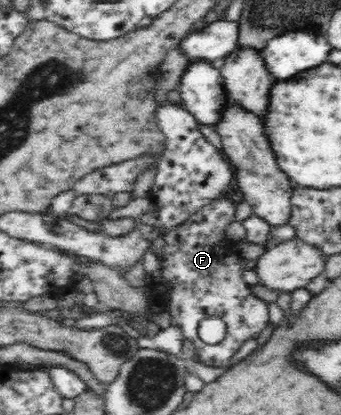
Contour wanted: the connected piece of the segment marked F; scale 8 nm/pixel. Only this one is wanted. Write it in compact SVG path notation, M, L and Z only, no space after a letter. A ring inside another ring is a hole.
M236 189L225 192L220 197L212 200L209 204L202 206L193 216L183 222L172 226L164 232L163 246L159 248L156 255L157 274L153 280L146 278L147 285L143 287L148 304L160 308L160 311L169 314L169 325L175 326L182 332L184 340L191 340L195 346L195 357L207 366L229 366L235 352L241 348L241 344L249 338L257 338L261 330L269 320L269 303L261 300L255 292L253 285L245 282L245 272L247 266L245 259L233 252L233 244L227 238L227 228L231 222L237 220L237 205L241 200L240 194ZM211 317L219 317L226 324L226 333L223 340L215 344L203 342L197 334L199 322Z

